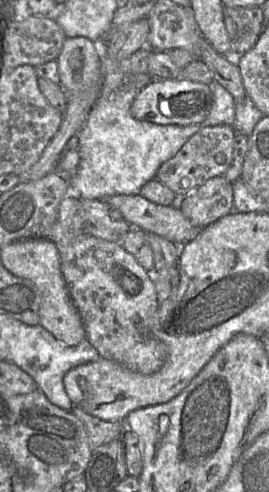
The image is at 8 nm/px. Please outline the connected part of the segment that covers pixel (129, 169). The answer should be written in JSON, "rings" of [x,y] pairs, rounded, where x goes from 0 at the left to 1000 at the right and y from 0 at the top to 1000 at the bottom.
{"rings":[[[543,91],[442,128],[394,120],[394,157],[379,183],[312,254],[245,295],[249,305],[286,303],[297,329],[257,368],[260,398],[305,404],[390,407],[424,396],[513,396],[535,374],[580,364],[591,339],[639,321],[680,293],[743,262],[773,256],[870,258],[877,205],[810,167],[784,175],[792,205],[770,238],[743,250],[695,256],[576,252],[502,242],[487,213],[520,183],[465,179],[468,152],[554,150],[550,116],[565,102]]]}

